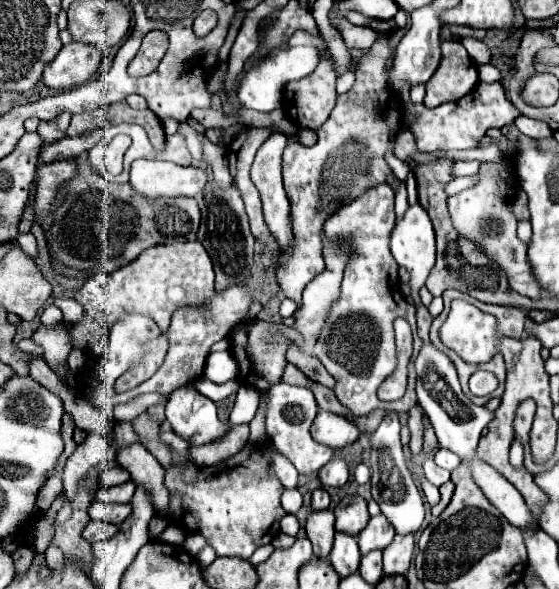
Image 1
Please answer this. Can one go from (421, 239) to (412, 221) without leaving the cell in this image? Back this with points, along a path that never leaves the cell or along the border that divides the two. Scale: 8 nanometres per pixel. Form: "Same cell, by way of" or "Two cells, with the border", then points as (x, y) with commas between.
Same cell, by way of (417, 230)

